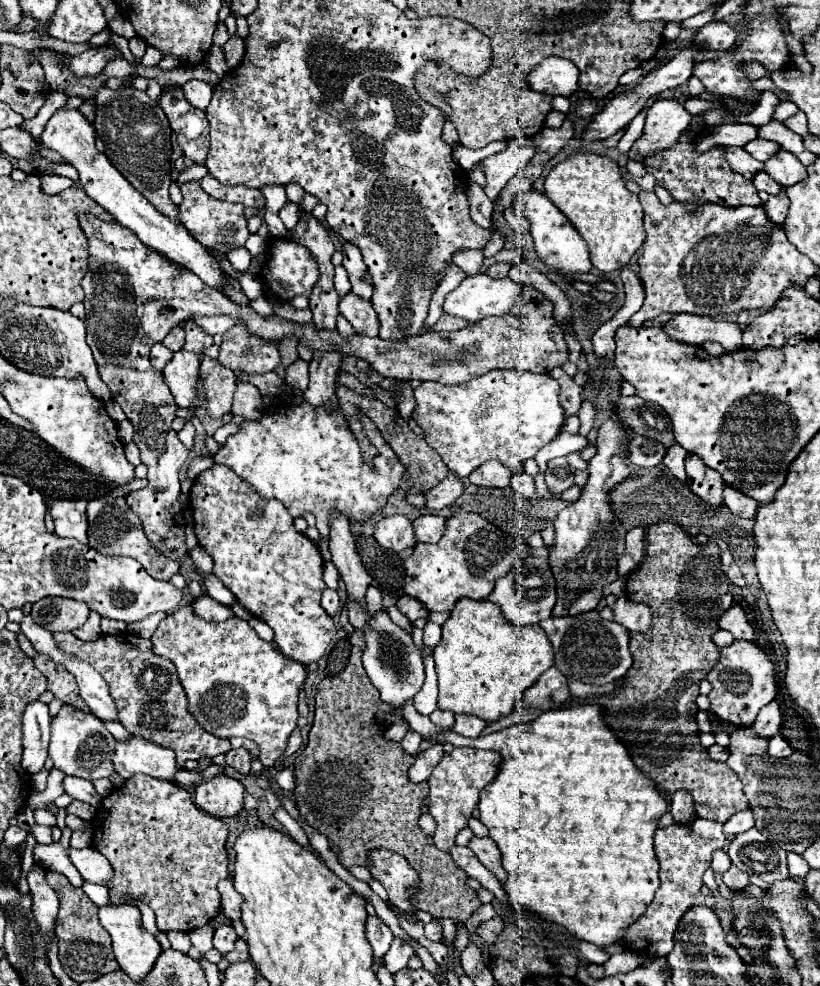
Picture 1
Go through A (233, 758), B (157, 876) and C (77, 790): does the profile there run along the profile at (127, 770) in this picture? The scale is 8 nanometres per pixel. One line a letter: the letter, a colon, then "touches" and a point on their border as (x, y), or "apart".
A: apart
B: touches (150, 776)
C: apart

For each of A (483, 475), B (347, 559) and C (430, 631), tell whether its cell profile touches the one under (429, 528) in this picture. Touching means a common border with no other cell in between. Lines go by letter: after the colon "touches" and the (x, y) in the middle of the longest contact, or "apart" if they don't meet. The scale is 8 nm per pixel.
A: apart
B: apart
C: apart

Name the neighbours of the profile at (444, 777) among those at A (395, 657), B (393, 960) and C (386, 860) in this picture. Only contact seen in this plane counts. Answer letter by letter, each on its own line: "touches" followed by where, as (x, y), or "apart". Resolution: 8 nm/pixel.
A: apart
B: apart
C: apart

